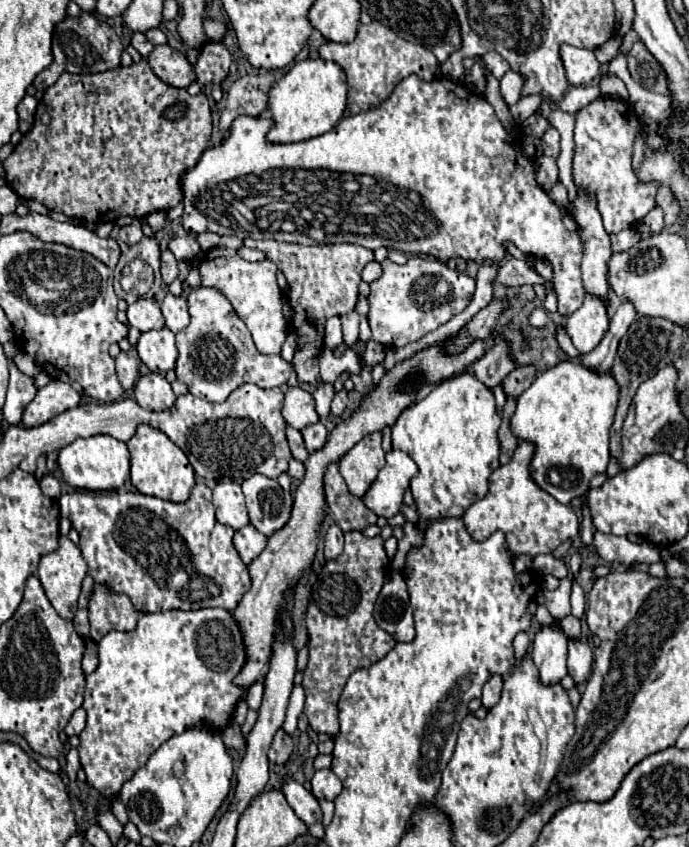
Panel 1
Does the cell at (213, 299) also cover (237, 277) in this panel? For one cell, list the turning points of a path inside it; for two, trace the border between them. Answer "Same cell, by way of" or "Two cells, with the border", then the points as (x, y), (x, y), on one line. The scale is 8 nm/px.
Two cells, with the border (202, 286), (214, 287), (222, 291), (235, 308), (237, 315), (239, 315), (247, 329), (251, 332), (257, 349), (263, 355), (271, 355)

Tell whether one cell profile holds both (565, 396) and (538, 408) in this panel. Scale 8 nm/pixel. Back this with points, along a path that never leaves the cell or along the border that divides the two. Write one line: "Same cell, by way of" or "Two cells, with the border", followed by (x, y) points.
Same cell, by way of (553, 415)

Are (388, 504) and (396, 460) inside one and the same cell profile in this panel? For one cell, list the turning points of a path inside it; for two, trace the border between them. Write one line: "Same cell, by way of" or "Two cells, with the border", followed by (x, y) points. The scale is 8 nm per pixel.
Same cell, by way of (388, 498)

